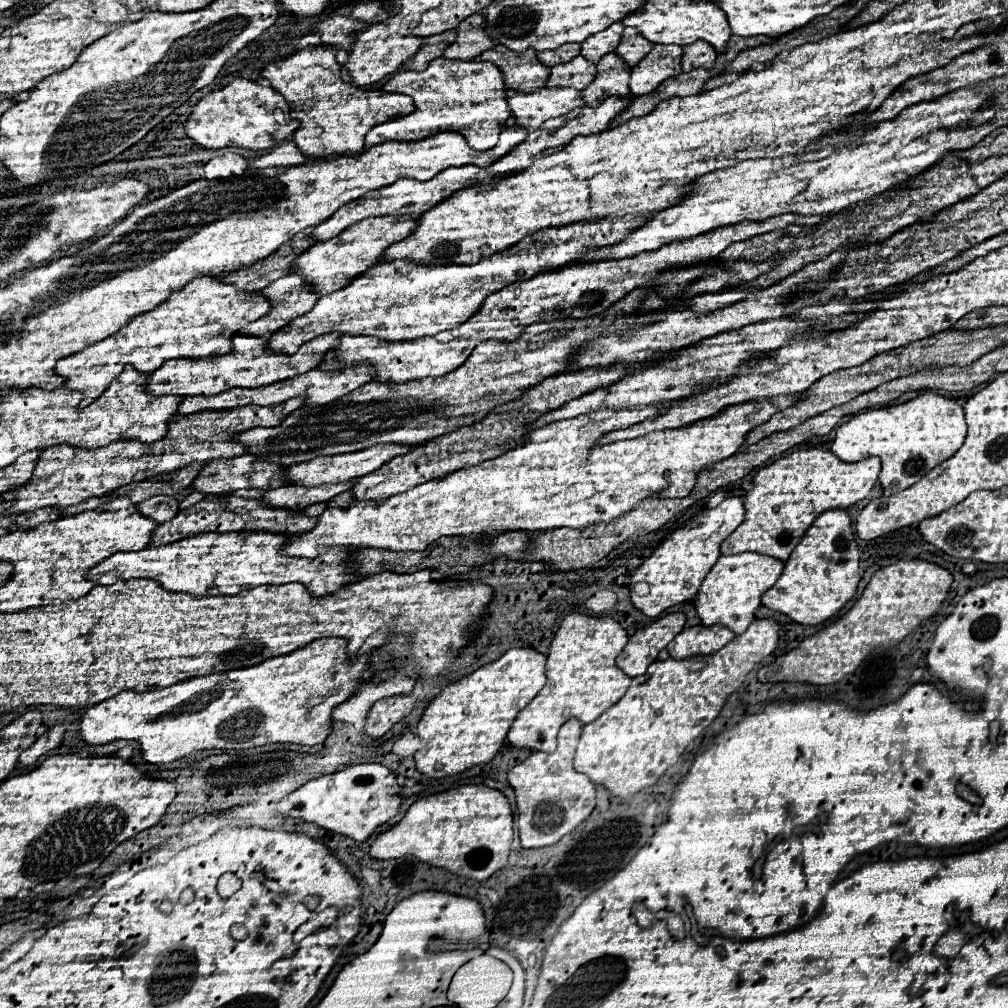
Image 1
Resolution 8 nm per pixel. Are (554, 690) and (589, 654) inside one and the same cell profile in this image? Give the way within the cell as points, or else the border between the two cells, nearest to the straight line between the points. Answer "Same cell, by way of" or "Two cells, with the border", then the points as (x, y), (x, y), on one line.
Same cell, by way of (559, 691), (569, 664)

